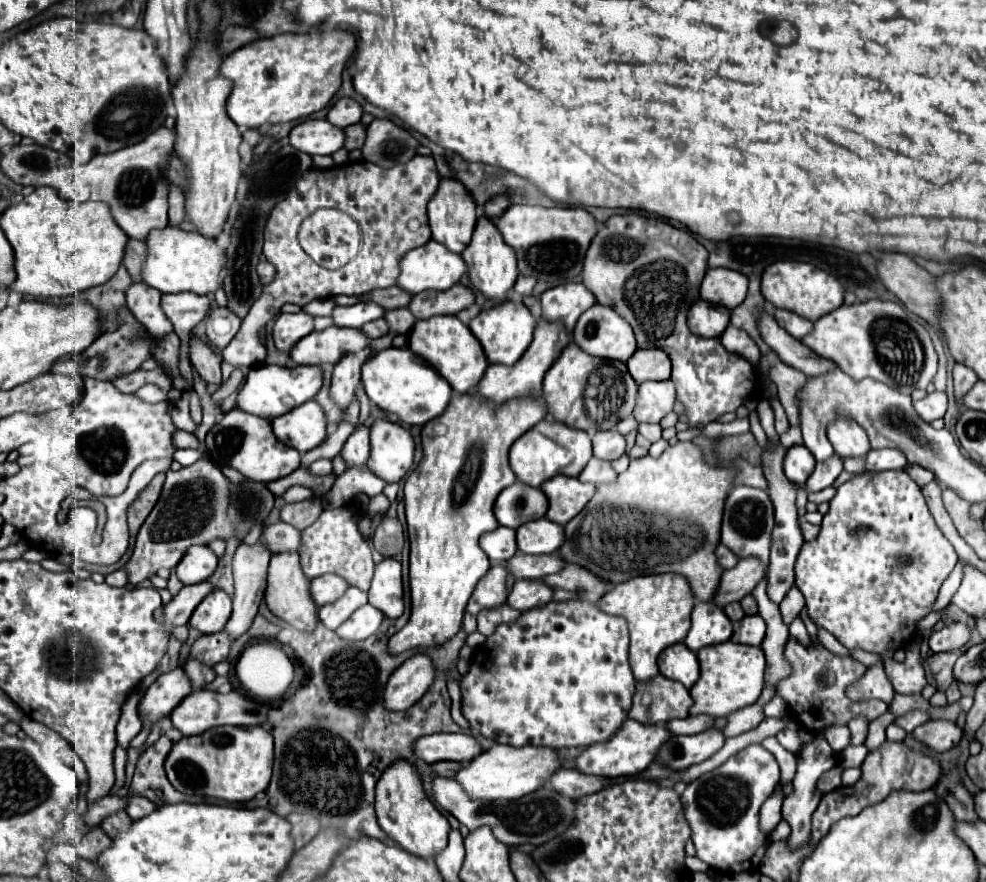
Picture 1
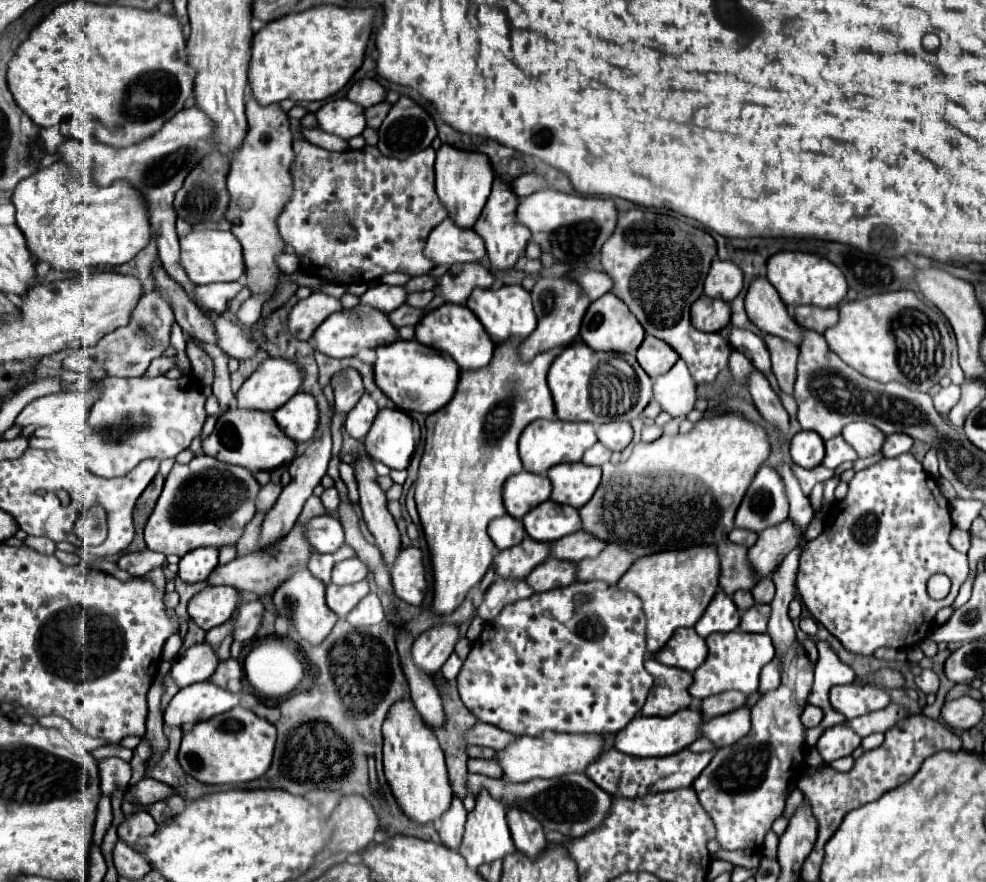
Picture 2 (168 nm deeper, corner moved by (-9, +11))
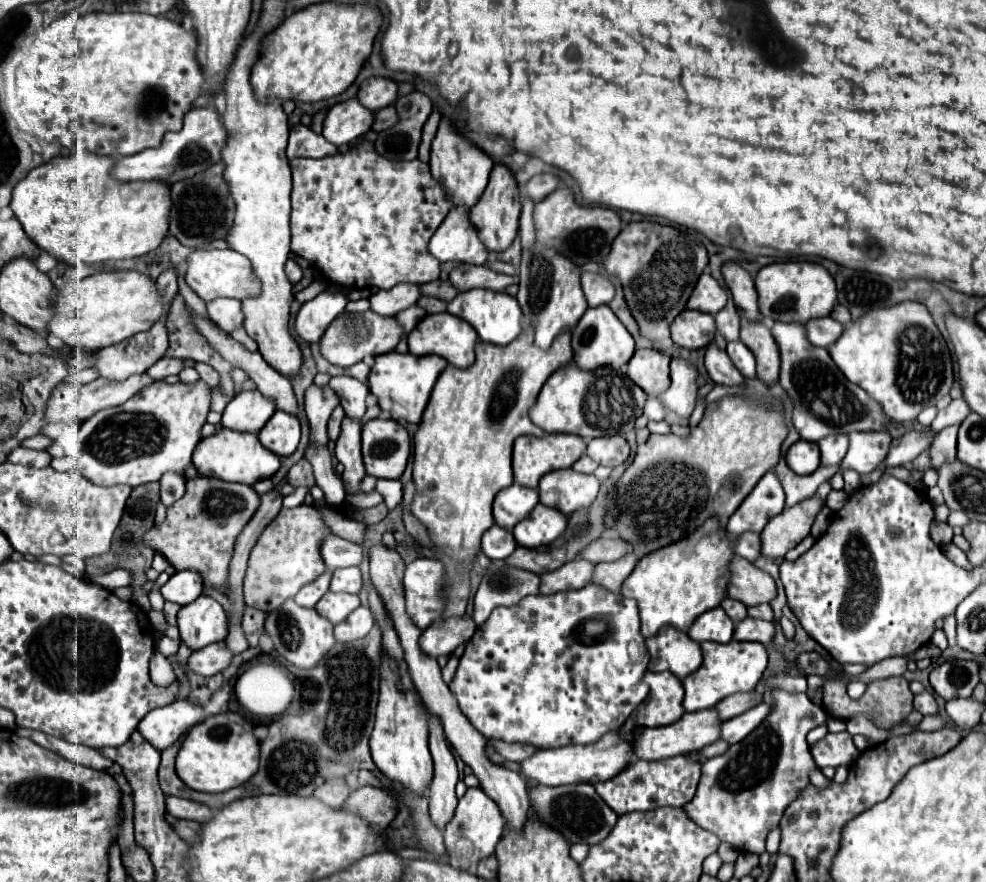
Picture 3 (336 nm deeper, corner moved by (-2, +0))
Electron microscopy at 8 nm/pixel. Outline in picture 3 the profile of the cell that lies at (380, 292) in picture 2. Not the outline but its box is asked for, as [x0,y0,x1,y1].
[370,285,420,317]

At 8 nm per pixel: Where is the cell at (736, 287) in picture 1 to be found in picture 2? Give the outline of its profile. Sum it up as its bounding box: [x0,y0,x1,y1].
[705,260,743,302]

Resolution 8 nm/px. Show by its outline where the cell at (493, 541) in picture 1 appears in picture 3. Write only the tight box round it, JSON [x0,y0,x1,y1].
[482,525,518,559]

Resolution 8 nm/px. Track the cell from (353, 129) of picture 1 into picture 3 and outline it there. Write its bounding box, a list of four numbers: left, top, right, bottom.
[372,105,398,131]

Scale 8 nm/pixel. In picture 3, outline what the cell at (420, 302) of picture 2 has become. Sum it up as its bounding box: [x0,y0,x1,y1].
[416,297,446,313]

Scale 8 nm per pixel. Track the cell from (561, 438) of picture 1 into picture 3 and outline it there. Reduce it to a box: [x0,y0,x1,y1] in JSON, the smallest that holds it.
[514,433,586,487]

